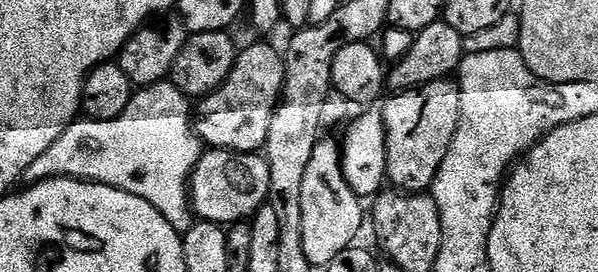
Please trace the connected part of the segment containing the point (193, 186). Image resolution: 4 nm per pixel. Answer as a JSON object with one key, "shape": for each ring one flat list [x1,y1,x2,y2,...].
{"shape":[[226,149,202,152,189,179,189,204,202,222,222,227,245,223,256,216,269,199,269,164,257,153,229,153]]}

